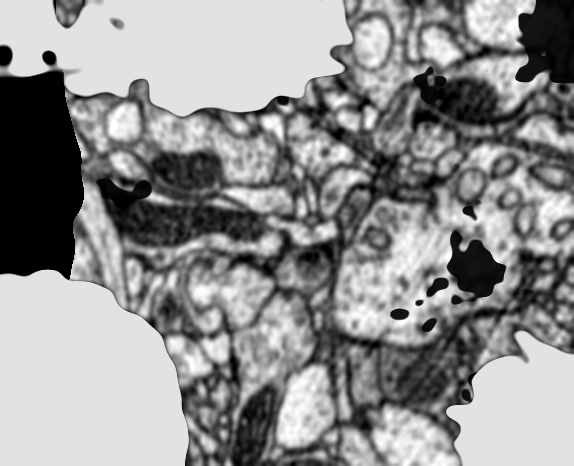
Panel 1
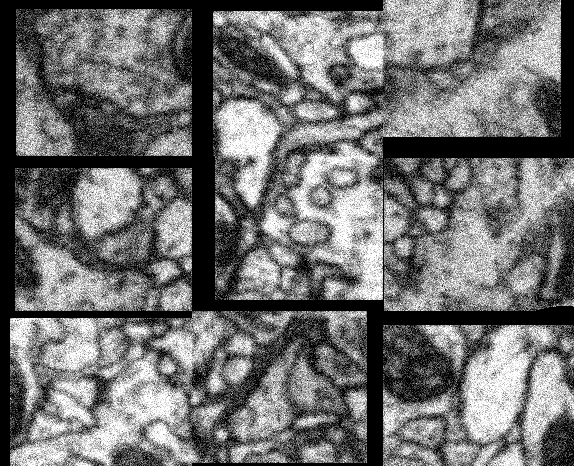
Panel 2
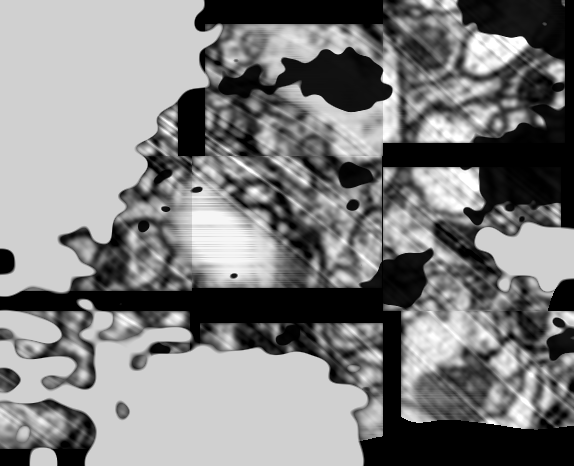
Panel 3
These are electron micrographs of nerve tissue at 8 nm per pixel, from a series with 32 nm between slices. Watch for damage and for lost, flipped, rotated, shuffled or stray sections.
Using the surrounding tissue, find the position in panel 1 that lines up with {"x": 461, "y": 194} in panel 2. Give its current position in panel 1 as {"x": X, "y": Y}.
{"x": 223, "y": 128}

